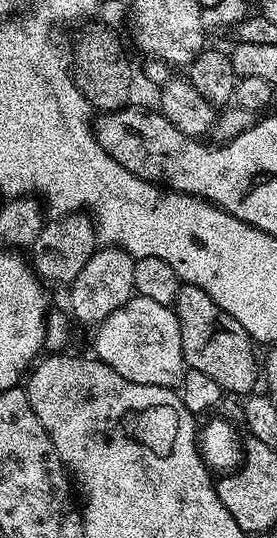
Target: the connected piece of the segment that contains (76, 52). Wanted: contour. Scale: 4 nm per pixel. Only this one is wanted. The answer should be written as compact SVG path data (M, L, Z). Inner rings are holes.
M93 25L73 45L73 81L98 114L114 113L126 108L133 97L133 65L113 29Z

